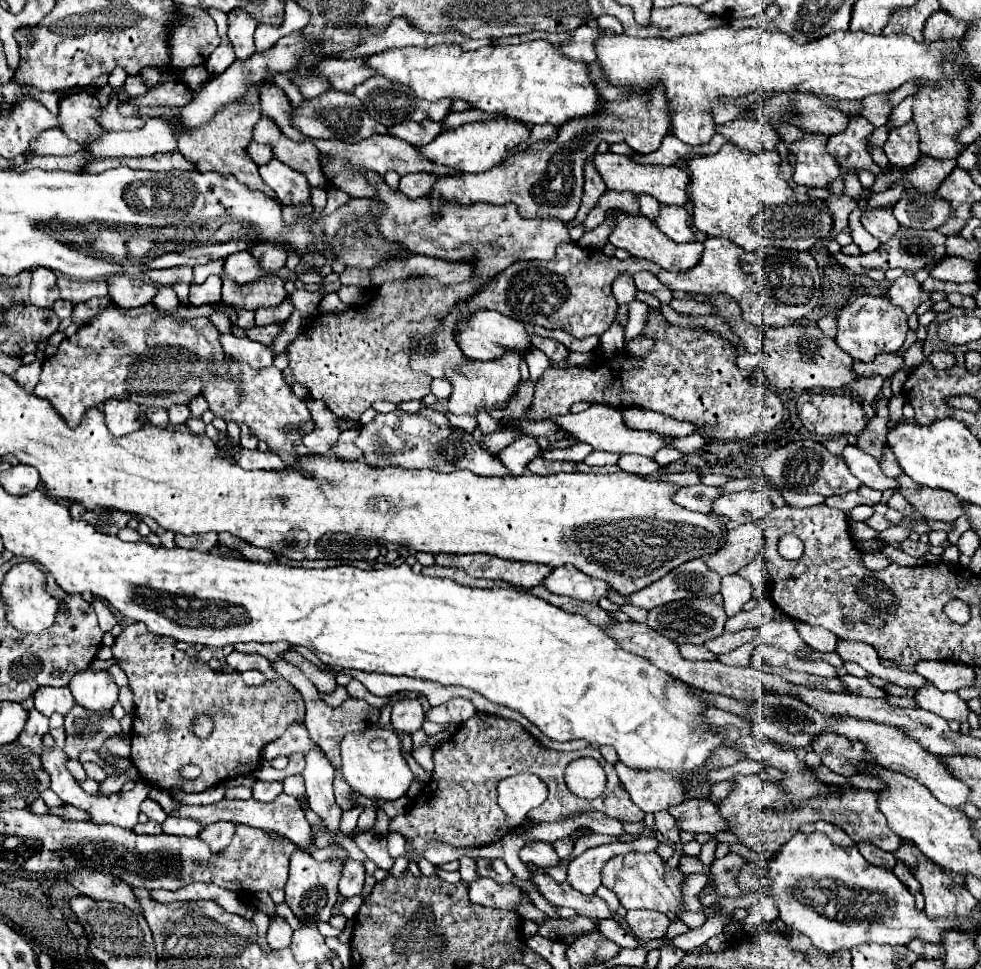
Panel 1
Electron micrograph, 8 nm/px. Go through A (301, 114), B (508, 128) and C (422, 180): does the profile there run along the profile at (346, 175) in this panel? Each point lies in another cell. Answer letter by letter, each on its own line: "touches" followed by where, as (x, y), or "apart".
A: touches (344, 140)
B: touches (435, 162)
C: touches (420, 172)

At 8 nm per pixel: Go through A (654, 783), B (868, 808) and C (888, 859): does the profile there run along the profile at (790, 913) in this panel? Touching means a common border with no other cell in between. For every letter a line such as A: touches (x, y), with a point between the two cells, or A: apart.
A: apart
B: touches (782, 846)
C: touches (868, 860)

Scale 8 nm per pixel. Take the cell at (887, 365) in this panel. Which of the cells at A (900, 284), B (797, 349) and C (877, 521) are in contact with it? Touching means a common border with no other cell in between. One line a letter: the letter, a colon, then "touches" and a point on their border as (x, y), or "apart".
A: apart
B: touches (855, 371)
C: apart

